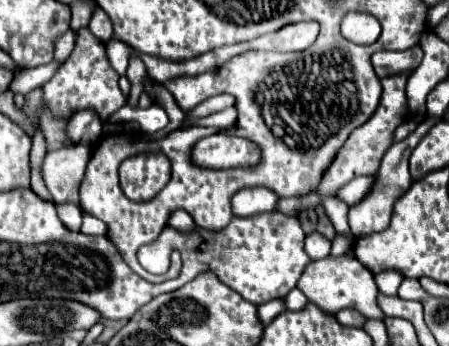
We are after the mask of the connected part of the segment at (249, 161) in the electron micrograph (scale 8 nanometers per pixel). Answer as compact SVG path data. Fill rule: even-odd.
M216 133L204 137L192 151L192 159L200 167L230 169L230 167L252 167L260 163L260 147L254 141Z

